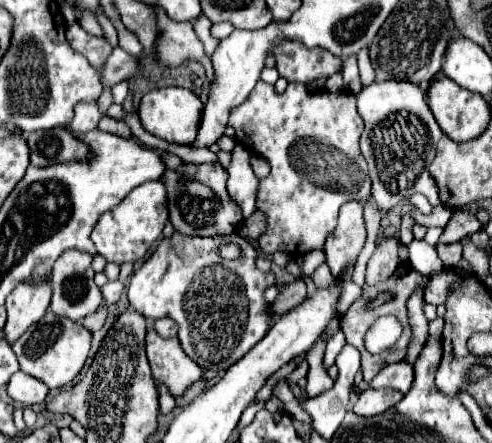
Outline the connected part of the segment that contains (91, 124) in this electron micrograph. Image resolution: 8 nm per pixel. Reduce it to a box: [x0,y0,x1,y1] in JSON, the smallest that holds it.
[71,104,101,132]

